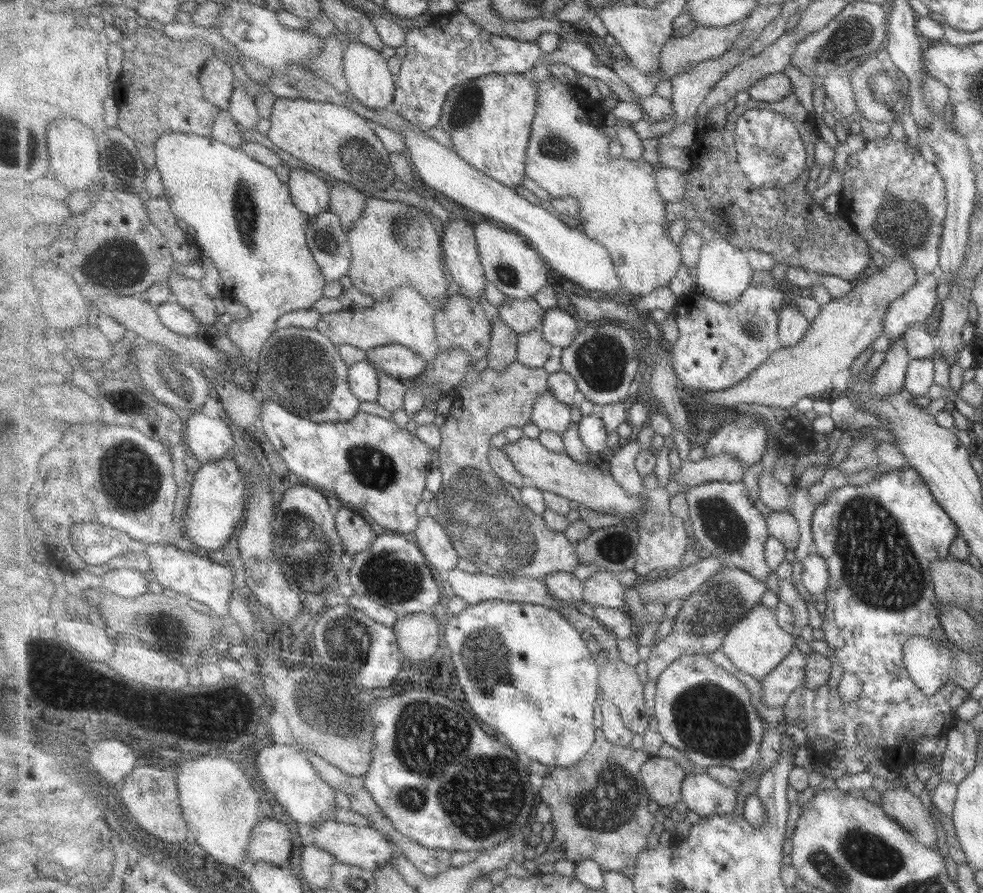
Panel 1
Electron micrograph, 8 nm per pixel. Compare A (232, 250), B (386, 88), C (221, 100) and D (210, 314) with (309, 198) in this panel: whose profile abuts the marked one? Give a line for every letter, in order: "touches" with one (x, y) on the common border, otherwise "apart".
A: touches (297, 204)
B: apart
C: apart
D: apart

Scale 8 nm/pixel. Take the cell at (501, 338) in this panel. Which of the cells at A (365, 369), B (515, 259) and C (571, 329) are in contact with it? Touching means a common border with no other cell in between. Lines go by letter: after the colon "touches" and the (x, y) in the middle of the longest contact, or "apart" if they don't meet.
A: apart
B: apart
C: apart

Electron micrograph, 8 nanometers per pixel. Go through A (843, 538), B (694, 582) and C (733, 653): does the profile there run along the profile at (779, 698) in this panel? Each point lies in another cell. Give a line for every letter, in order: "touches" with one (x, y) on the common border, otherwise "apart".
A: touches (791, 694)
B: apart
C: touches (777, 666)

